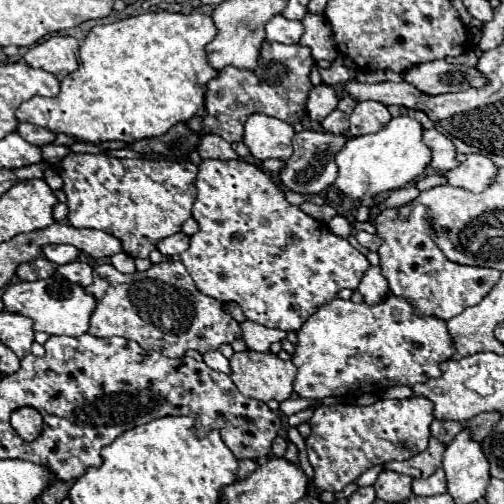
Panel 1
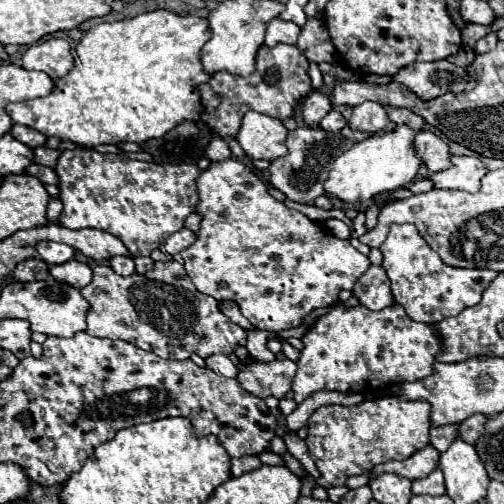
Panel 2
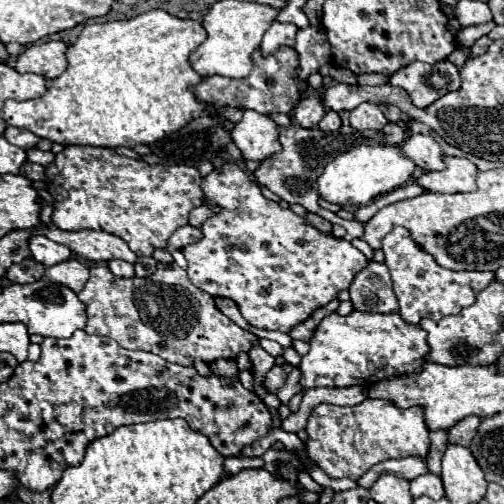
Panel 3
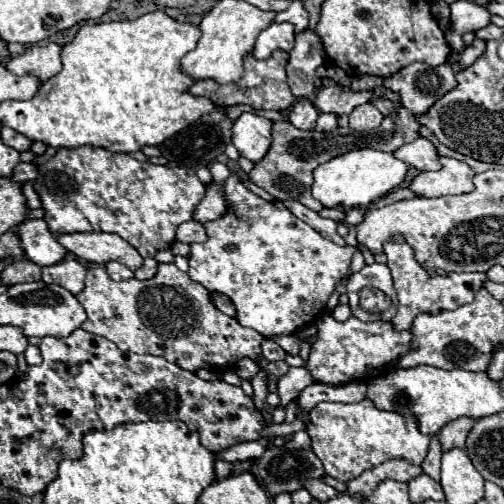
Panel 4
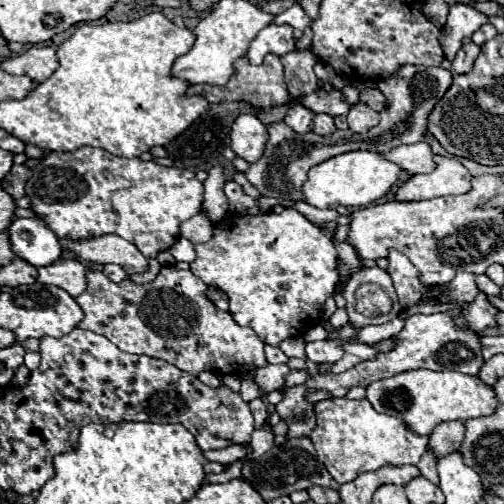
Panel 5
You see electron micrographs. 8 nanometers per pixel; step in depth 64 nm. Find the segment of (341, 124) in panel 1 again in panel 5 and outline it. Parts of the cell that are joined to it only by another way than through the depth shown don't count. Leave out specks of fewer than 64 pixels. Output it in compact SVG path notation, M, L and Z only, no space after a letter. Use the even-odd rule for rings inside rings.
M314 114L314 128L312 128L312 132L320 134L320 136L328 136L334 130L336 130L336 126L334 126L334 118L332 116L328 116L328 114Z

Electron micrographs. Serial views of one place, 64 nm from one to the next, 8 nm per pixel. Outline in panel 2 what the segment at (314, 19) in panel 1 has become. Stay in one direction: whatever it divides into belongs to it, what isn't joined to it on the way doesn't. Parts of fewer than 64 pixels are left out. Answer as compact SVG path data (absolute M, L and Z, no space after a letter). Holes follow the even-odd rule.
M310 18L306 26L302 28L296 44L308 62L334 62L336 60L336 48L332 46L332 40L328 36L328 30L324 24L316 18Z

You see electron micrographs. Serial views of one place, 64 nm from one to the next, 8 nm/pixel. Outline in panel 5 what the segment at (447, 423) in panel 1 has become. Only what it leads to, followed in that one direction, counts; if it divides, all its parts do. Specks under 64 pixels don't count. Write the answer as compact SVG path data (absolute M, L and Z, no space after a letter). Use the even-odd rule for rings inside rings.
M428 450L422 458L420 458L420 462L416 464L418 468L420 468L420 474L424 476L424 478L428 478L430 482L434 482L434 484L438 484L438 472L436 472L436 458L432 456L432 452Z

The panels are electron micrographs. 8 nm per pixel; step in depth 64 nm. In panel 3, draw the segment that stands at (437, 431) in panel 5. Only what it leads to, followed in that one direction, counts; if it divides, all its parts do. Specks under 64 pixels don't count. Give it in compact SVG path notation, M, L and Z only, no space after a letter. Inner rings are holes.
M466 416L456 426L448 428L448 444L468 446L472 442L472 436L474 436L478 424L480 424L480 418L478 416Z

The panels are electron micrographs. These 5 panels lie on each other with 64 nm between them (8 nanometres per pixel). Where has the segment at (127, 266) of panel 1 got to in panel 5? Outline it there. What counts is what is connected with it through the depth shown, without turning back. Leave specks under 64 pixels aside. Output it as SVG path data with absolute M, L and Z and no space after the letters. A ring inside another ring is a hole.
M116 264L105 265L103 268L103 273L115 283L119 283L129 277L125 270Z

